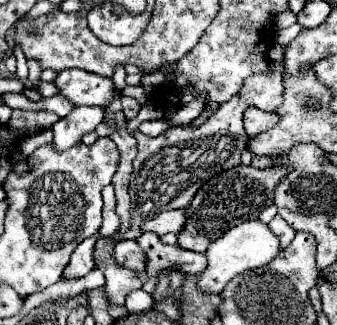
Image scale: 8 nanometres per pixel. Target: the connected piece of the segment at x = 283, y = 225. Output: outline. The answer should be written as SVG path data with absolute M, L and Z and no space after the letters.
M276 216L270 224L268 224L268 228L280 238L280 248L284 250L284 248L288 248L288 244L292 242L292 238L294 238L294 230L288 226L288 222L284 222L280 216Z

